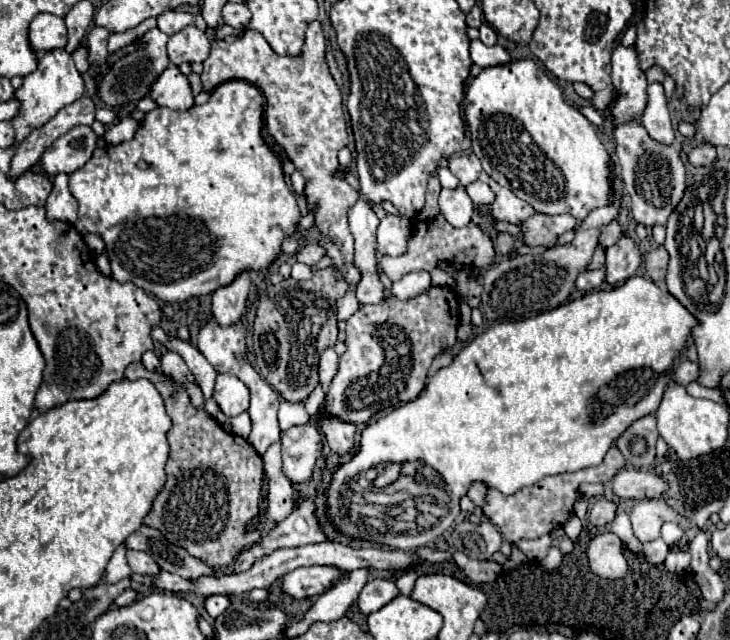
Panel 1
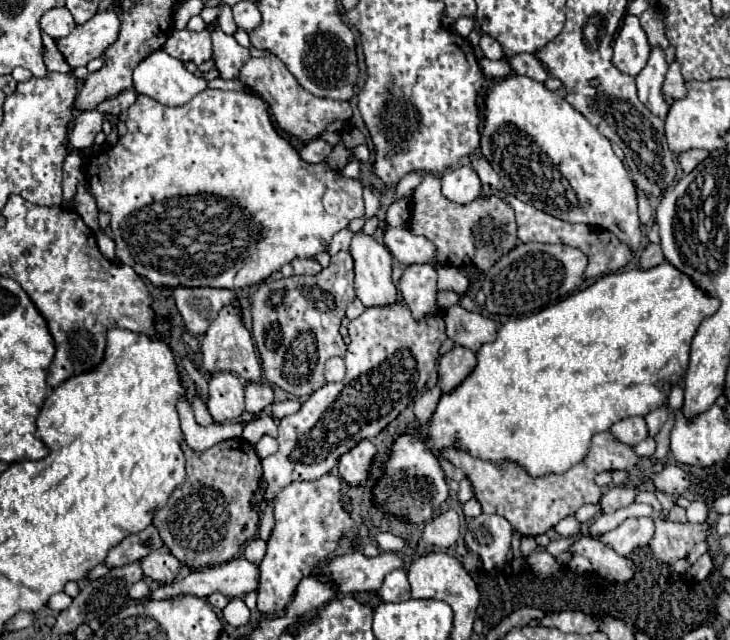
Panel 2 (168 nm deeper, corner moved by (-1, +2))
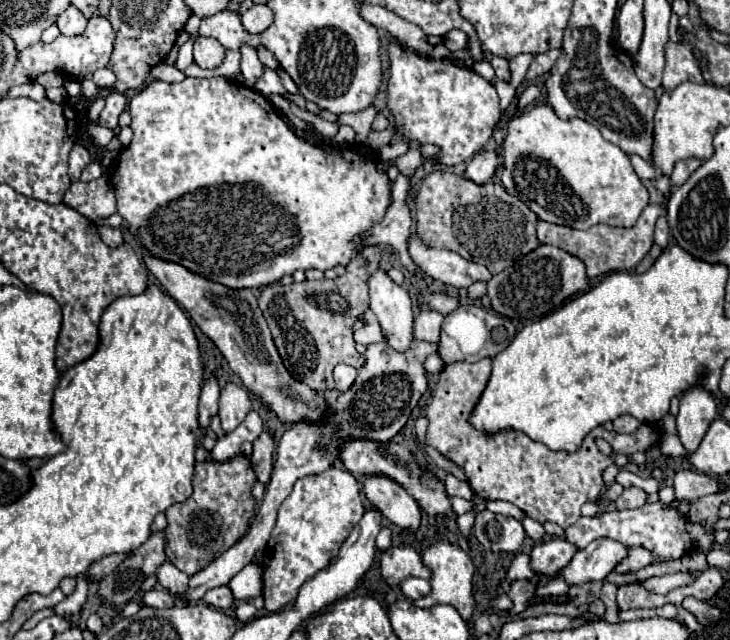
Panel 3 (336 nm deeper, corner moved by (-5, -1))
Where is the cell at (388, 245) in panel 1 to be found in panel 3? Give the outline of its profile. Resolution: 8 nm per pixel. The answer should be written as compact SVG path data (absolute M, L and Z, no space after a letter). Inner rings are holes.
M417 235L409 237L409 255L423 273L457 289L469 287L475 281L489 281L493 277L483 265L467 261L459 257L459 253L445 249L429 249Z

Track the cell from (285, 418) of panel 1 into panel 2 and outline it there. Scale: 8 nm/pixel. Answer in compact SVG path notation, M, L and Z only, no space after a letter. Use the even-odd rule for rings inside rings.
M181 398L177 402L177 412L179 412L179 420L181 420L181 430L185 434L187 444L193 450L207 450L213 444L221 442L221 440L229 440L229 438L239 438L243 432L243 426L253 422L259 414L253 412L243 412L239 418L235 420L227 420L223 424L211 424L207 428L199 426L193 418L193 412L189 410L189 402L185 398Z

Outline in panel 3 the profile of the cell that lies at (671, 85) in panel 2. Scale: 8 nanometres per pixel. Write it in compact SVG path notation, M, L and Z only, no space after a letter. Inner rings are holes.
M667 41L665 45L665 71L663 71L663 87L665 91L675 89L683 81L695 81L705 83L703 73L699 67L699 61L693 57L693 53L683 47L681 43Z

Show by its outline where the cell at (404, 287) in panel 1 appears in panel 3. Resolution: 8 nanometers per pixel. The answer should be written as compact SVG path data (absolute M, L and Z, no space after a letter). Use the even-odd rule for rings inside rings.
M419 311L415 317L415 339L437 343L439 341L439 329L443 323L443 315L435 311Z

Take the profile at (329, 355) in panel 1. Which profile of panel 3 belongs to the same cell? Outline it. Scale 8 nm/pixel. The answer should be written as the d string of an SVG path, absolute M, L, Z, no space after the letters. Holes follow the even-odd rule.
M337 365L335 371L335 385L337 385L337 391L347 391L353 383L355 383L355 377L357 377L357 369L351 367L351 365Z

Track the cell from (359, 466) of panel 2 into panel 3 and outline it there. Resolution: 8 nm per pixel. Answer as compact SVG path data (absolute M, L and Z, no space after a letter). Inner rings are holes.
M373 475L363 479L363 491L367 499L395 525L407 531L421 527L421 509L417 501L395 481Z

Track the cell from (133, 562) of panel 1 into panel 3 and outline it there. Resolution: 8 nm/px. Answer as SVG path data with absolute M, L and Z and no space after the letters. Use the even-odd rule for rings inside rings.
M169 561L159 567L157 579L159 579L159 583L161 583L169 593L175 593L175 595L187 593L187 581L189 581L189 577L187 577L183 571L179 571L175 565L171 565Z

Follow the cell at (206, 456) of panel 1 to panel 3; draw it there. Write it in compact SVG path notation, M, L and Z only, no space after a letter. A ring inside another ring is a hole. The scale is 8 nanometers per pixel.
M243 455L229 461L205 461L195 465L193 495L167 509L167 559L189 577L205 569L213 559L233 547L249 529L255 513L251 487L255 483L251 461Z

